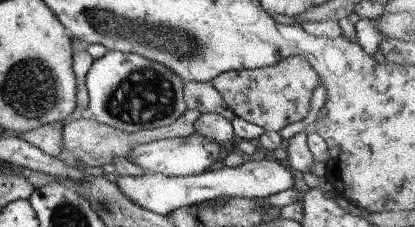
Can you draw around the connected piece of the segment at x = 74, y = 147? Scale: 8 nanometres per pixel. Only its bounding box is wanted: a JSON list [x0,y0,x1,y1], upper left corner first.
[61,109,200,167]

